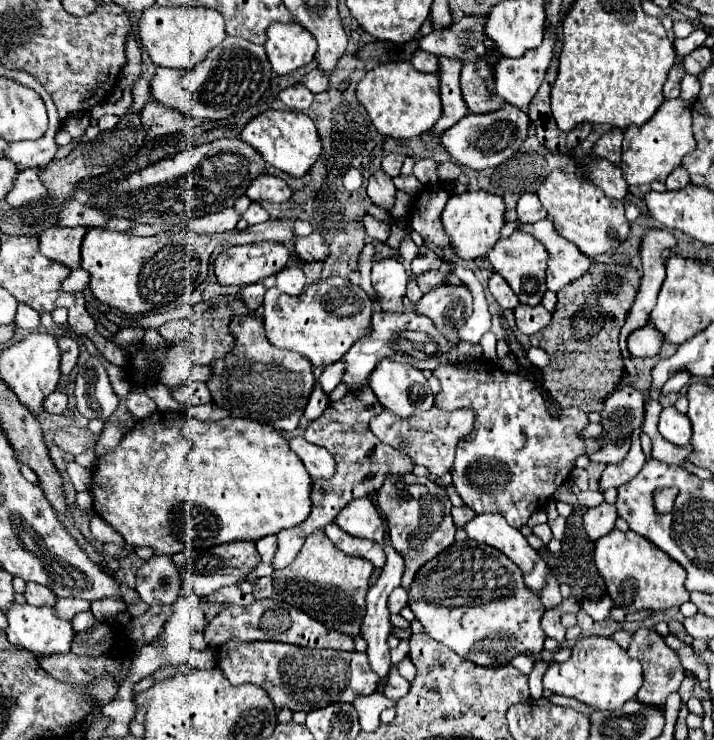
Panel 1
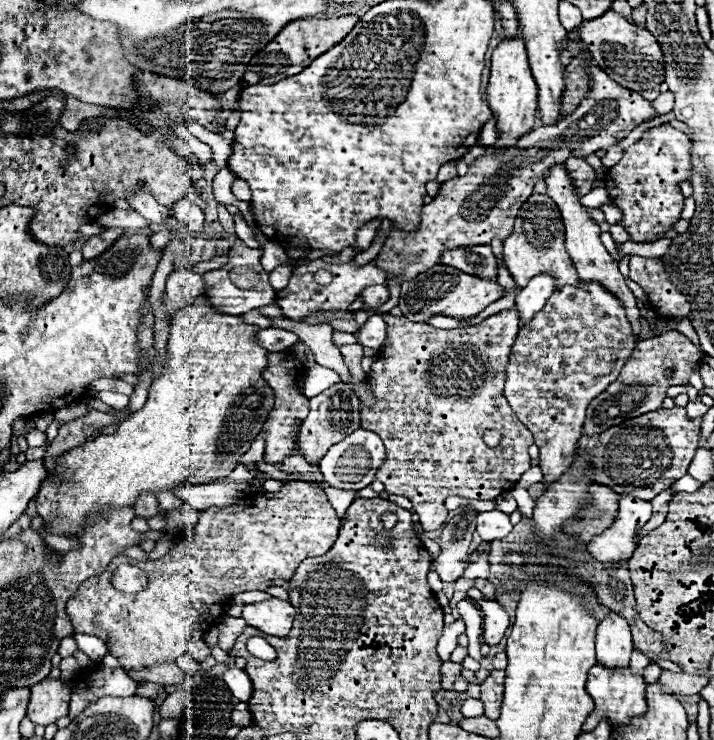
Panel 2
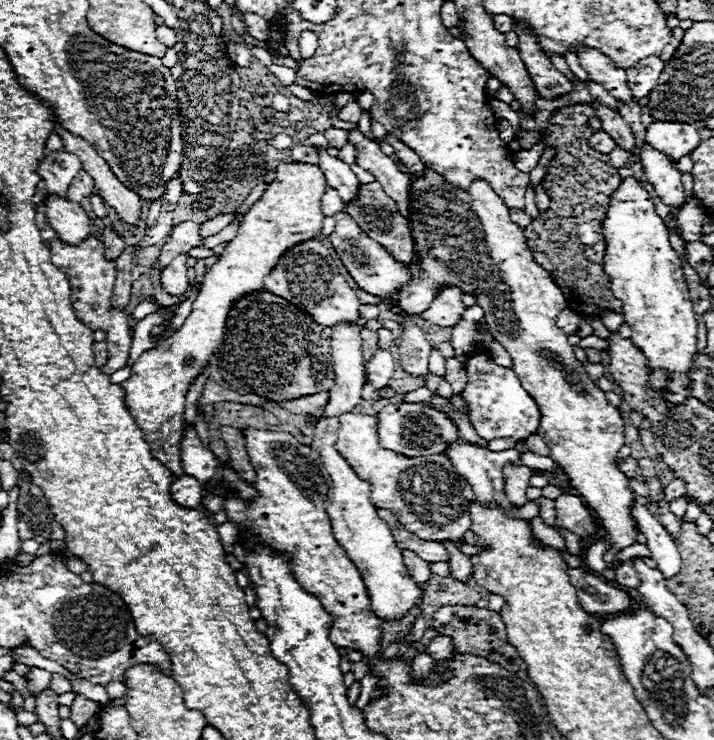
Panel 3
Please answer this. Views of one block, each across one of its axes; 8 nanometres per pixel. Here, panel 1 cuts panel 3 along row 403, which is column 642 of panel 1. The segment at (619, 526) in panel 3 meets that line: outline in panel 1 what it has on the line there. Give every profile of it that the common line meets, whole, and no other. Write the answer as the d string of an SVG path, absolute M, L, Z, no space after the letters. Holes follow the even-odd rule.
M614 528L610 534L598 538L594 560L600 576L606 582L608 594L616 606L624 608L626 612L638 612L644 608L666 610L688 602L688 590L684 588L686 570L676 564L676 560L670 560L670 556L666 556L666 552L662 552L656 544L650 544L650 540L632 530L620 532Z

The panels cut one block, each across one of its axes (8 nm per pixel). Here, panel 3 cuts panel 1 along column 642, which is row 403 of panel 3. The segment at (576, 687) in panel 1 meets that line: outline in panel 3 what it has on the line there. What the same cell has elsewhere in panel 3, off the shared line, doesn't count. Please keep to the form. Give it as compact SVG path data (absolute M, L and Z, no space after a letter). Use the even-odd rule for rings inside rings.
M628 176L622 180L622 184L614 190L610 196L610 204L606 210L606 216L602 220L602 230L604 230L604 240L606 240L606 252L604 252L604 272L610 278L610 288L618 300L622 300L624 308L624 320L632 328L632 342L644 352L648 360L648 368L666 368L670 374L670 382L664 390L668 390L668 400L674 404L684 402L684 396L688 396L688 368L692 368L692 356L696 354L696 328L698 320L690 302L690 290L684 278L682 270L682 260L674 252L668 236L668 226L664 218L656 212L656 206L650 198L650 194L642 188L638 178Z

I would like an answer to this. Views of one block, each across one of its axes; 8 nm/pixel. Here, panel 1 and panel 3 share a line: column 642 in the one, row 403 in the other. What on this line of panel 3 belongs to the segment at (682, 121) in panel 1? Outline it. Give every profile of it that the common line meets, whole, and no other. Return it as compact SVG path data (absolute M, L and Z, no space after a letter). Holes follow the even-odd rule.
M280 162L276 166L276 180L266 186L264 196L244 214L236 238L228 242L218 262L206 272L186 322L170 338L160 342L158 348L146 350L132 366L132 376L120 384L124 388L126 408L144 432L152 456L174 472L176 478L186 474L180 460L180 440L184 432L184 396L188 386L202 372L220 344L228 310L236 298L264 288L264 276L274 268L284 250L292 248L292 244L300 244L300 240L310 240L320 234L324 220L320 200L326 186L326 178L318 164ZM186 358L192 358L194 362L186 366Z

